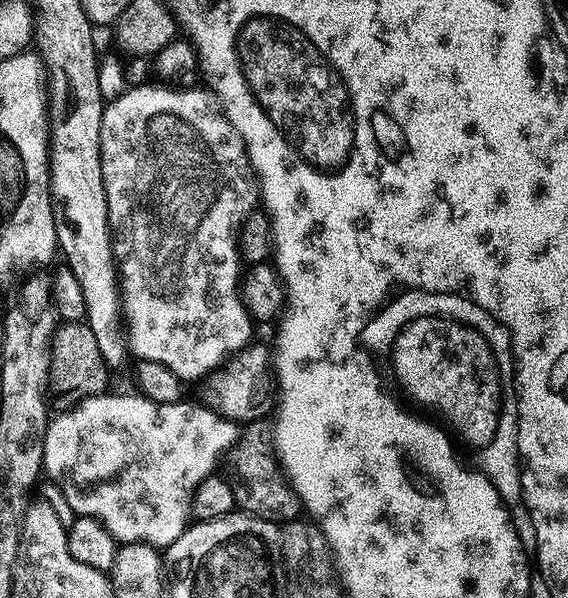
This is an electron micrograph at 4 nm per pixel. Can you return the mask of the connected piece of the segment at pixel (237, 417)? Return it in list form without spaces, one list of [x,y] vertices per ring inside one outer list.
[[[249,343],[222,371],[207,381],[207,407],[237,425],[245,426],[253,420],[271,417],[278,400],[278,385],[274,375],[274,356],[264,344]]]

